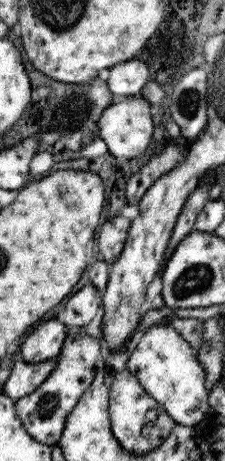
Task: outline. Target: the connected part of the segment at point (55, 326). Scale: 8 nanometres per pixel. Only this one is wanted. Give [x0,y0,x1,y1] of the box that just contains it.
[20,320,69,365]

